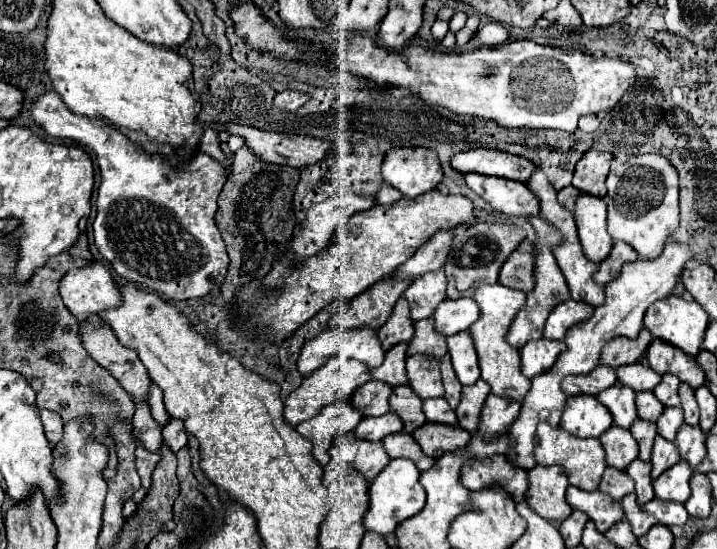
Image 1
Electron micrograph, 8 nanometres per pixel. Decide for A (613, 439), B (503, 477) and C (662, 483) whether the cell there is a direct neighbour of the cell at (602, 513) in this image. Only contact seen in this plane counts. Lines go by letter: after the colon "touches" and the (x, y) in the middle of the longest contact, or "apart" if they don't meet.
A: apart
B: apart
C: apart

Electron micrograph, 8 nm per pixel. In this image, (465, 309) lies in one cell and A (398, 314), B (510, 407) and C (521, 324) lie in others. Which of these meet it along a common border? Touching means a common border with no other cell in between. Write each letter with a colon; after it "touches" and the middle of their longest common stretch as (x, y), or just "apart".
A: apart
B: apart
C: apart

